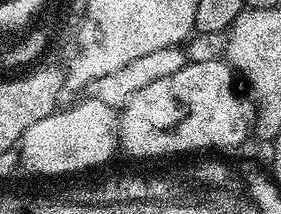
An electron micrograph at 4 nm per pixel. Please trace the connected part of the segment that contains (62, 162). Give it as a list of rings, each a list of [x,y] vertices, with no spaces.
[[[83,98],[71,108],[59,107],[48,118],[40,118],[36,126],[28,126],[20,141],[20,164],[38,176],[66,176],[102,164],[118,143],[118,112],[104,102]]]

